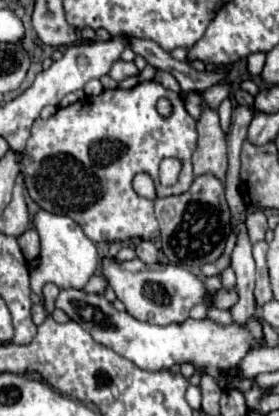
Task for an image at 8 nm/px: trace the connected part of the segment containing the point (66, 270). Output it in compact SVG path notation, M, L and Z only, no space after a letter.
M38 210L34 214L34 228L40 236L40 266L30 274L32 292L42 294L46 282L54 282L58 288L84 288L100 264L100 256L92 240L88 240L82 228L70 218Z

